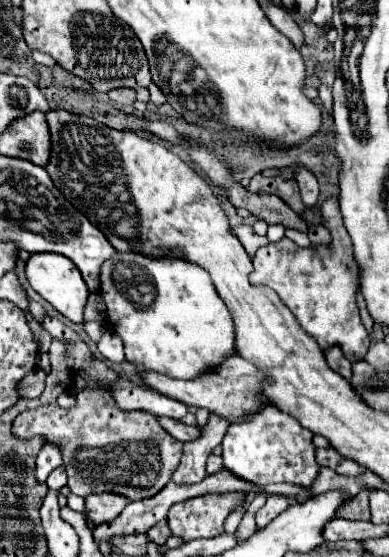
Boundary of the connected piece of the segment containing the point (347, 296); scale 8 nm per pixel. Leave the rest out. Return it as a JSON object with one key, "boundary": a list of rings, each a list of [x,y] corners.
{"boundary":[[[335,197],[327,199],[321,207],[321,213],[325,227],[333,237],[331,245],[315,245],[311,249],[303,249],[287,237],[279,243],[269,243],[267,247],[261,247],[261,251],[257,251],[253,257],[255,269],[251,273],[251,283],[271,287],[321,349],[337,345],[349,361],[359,361],[365,357],[371,341],[359,319],[359,309],[355,303],[355,293],[359,289],[359,269],[353,259],[349,235],[341,223],[339,201]]]}

